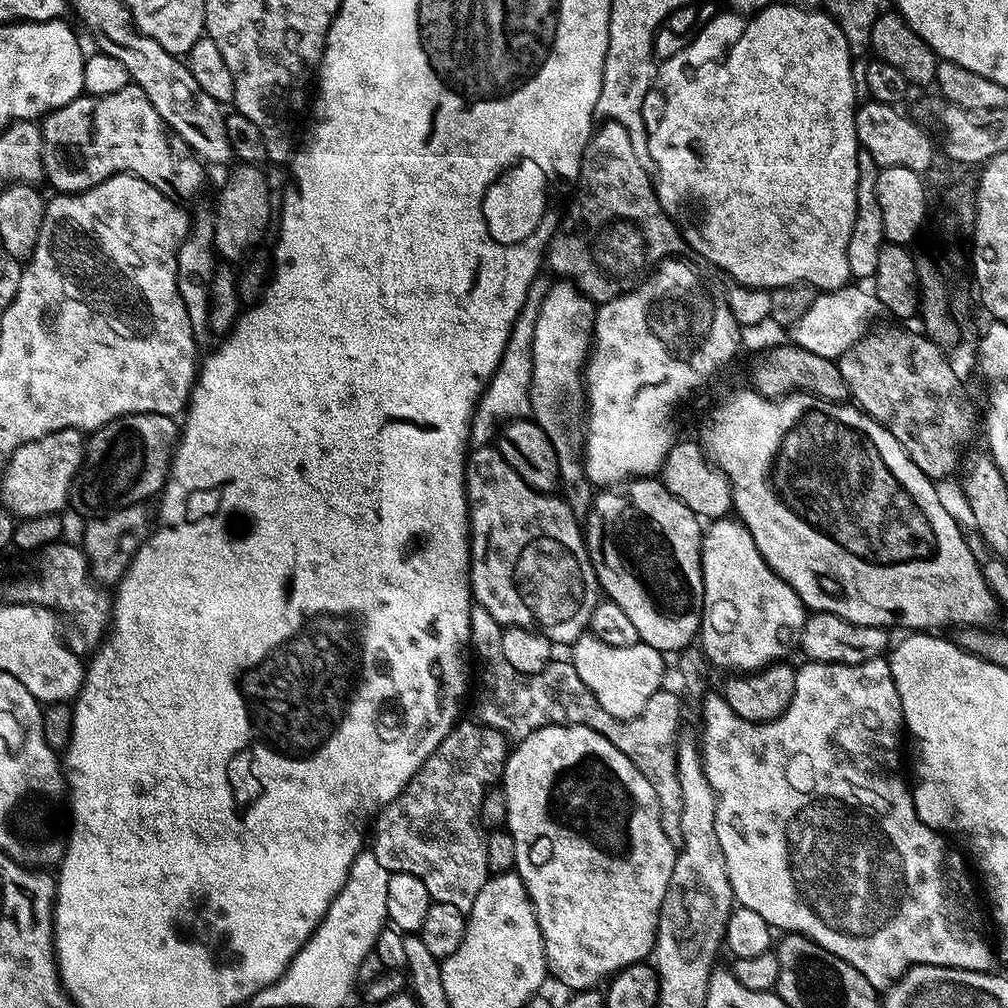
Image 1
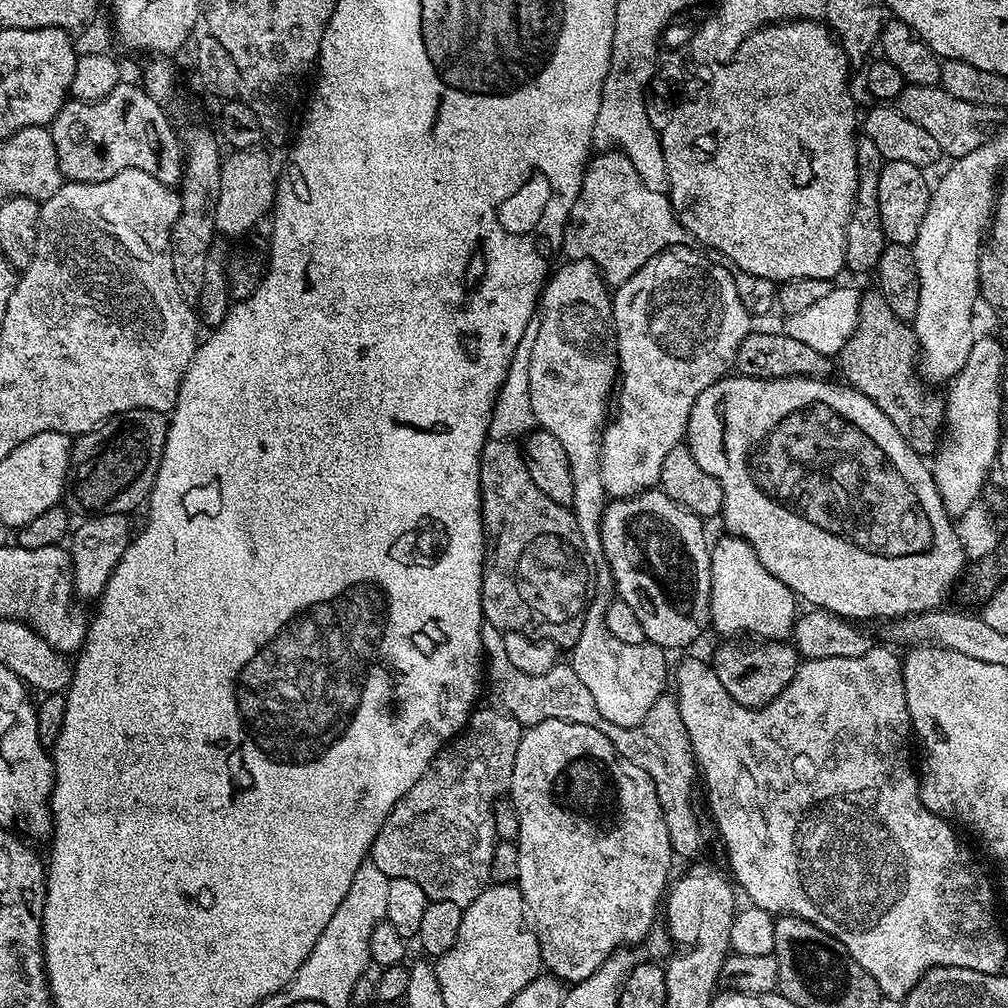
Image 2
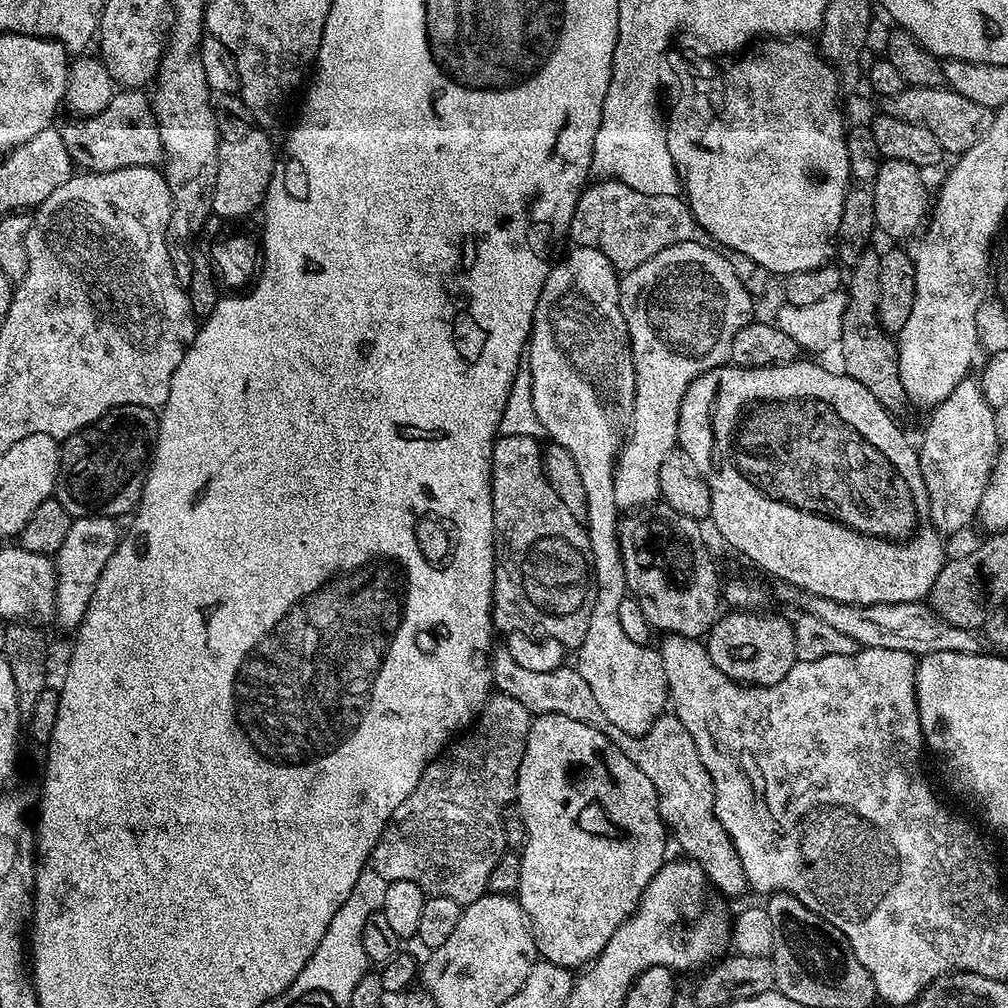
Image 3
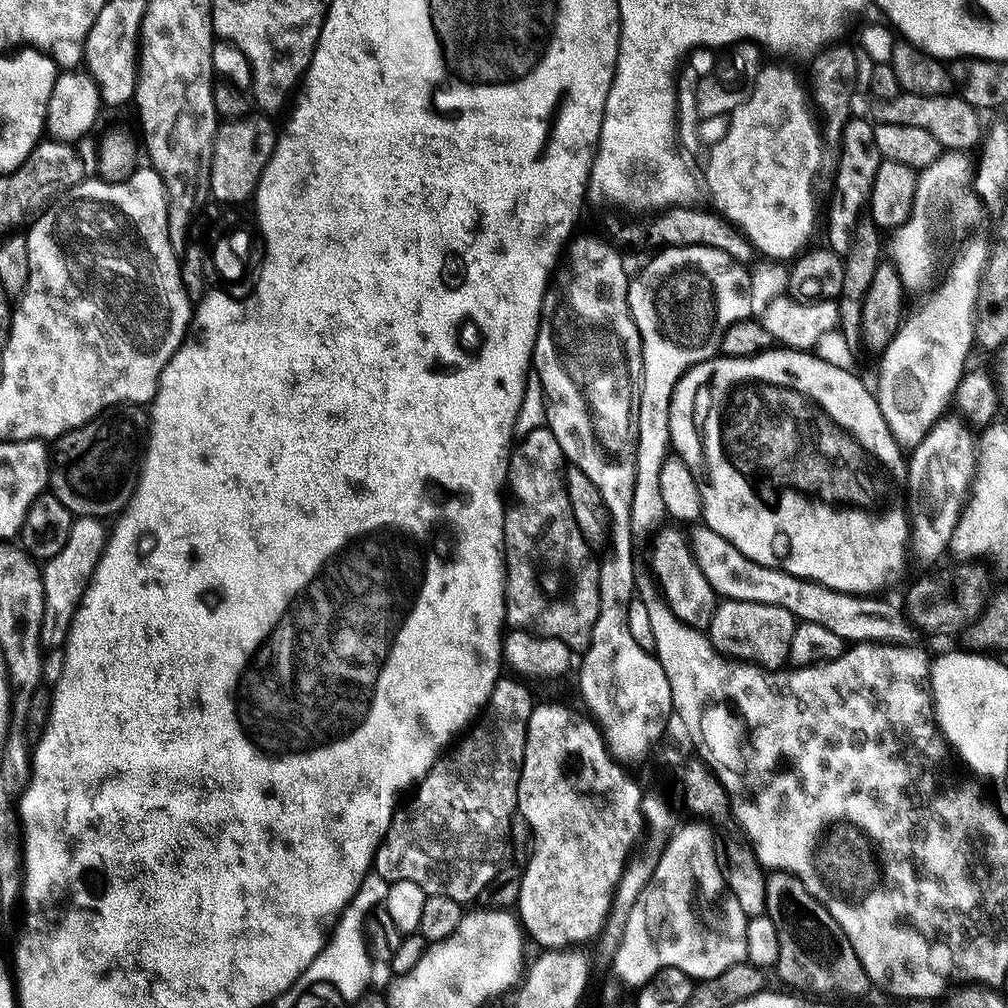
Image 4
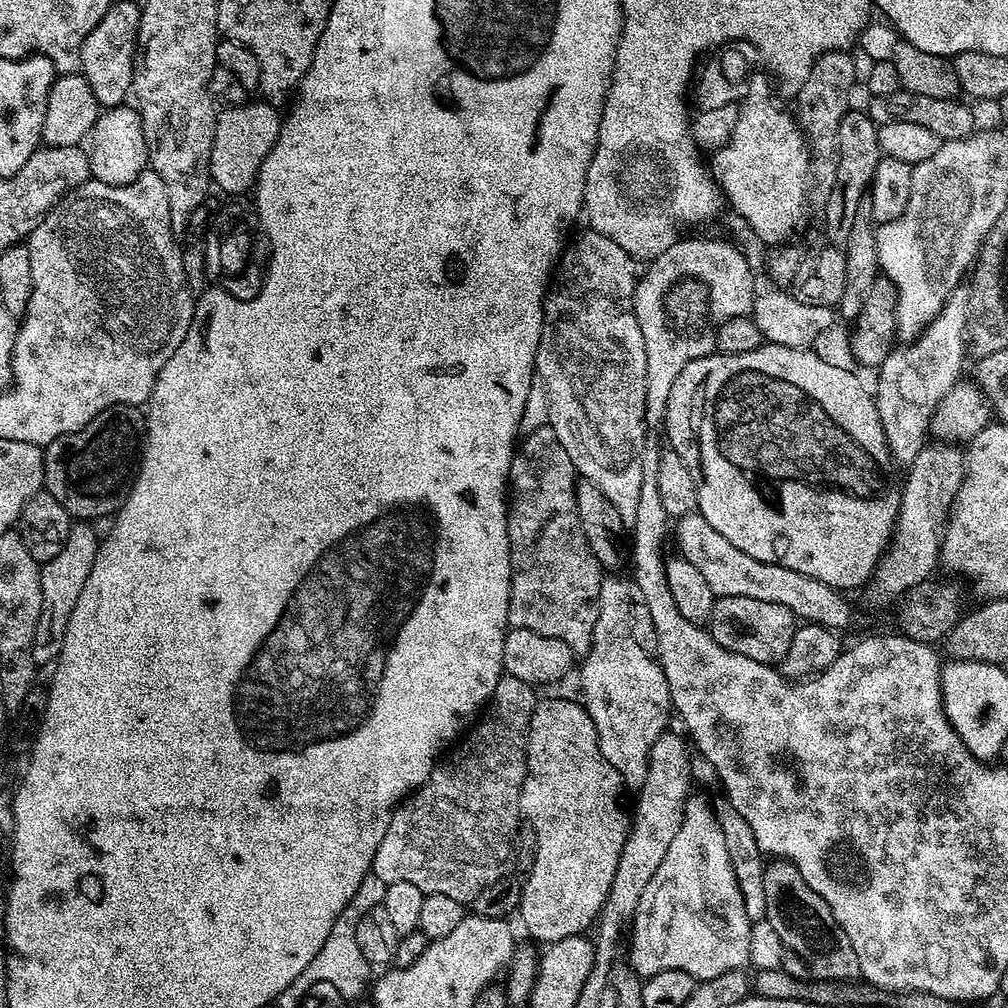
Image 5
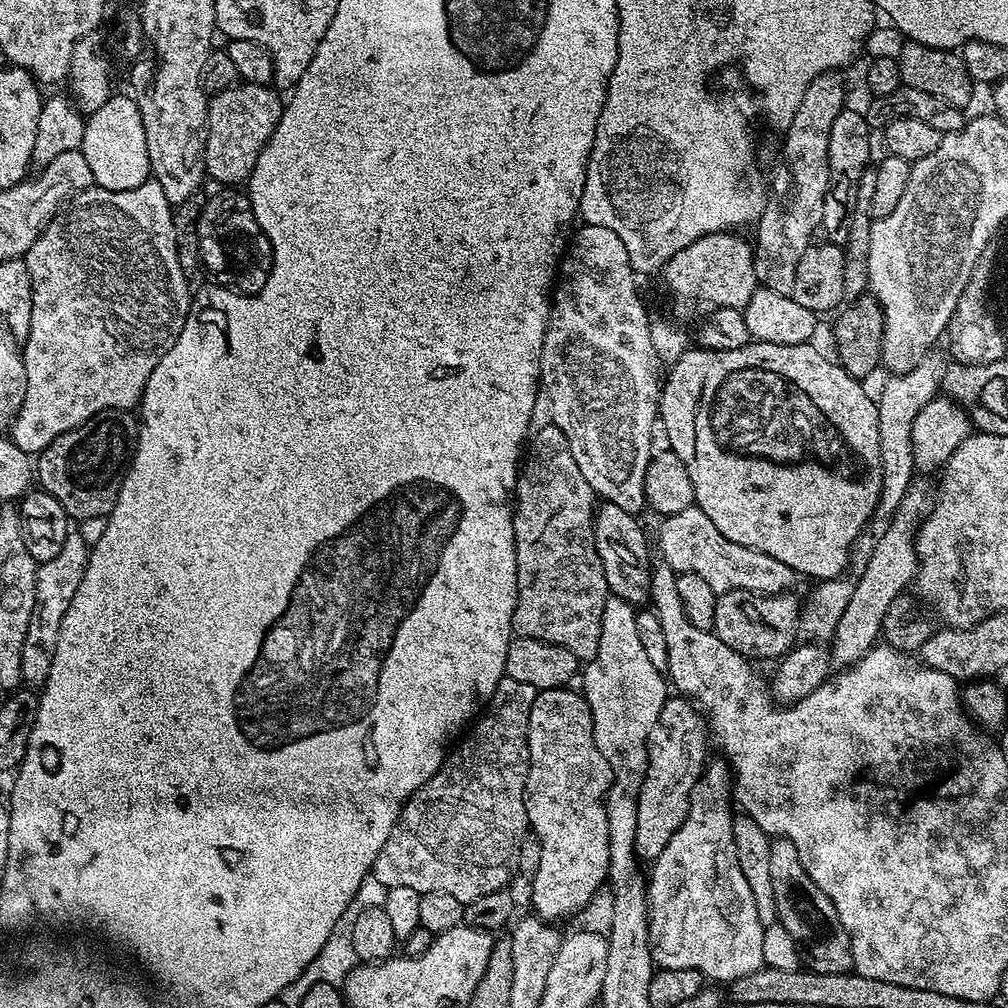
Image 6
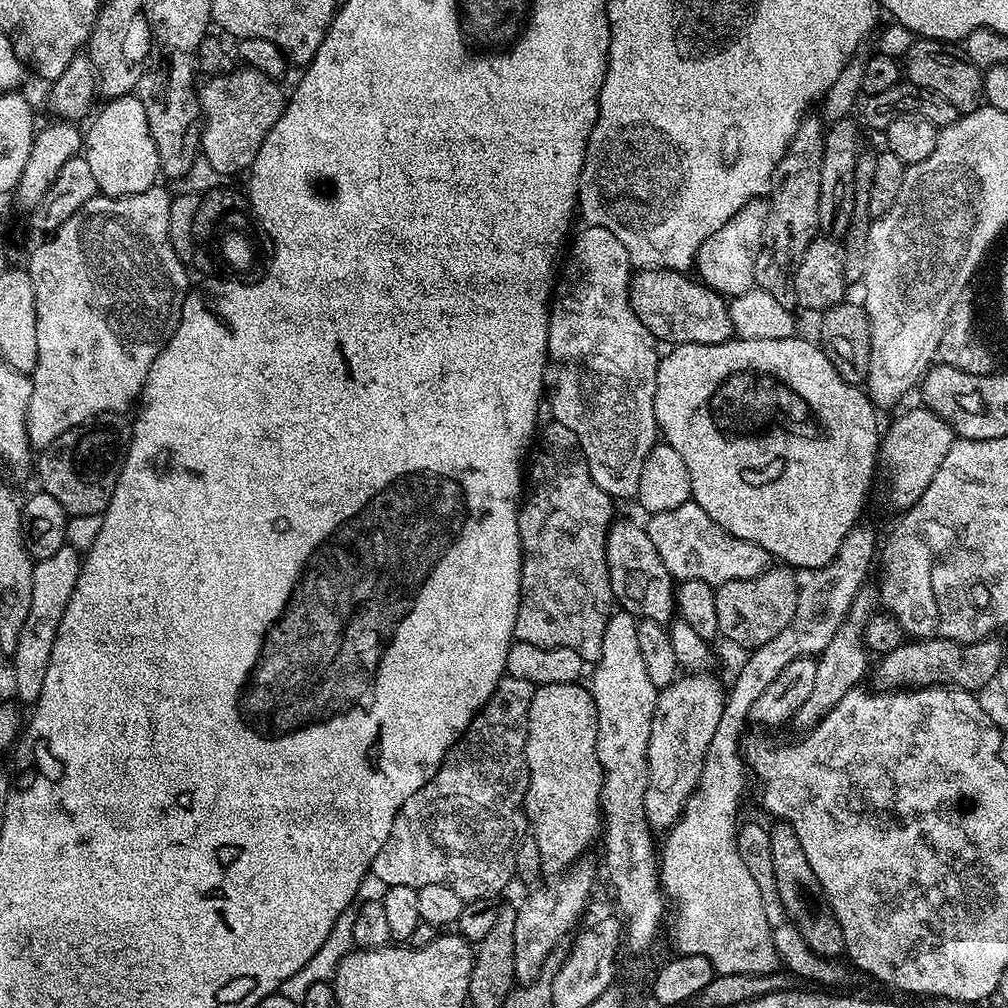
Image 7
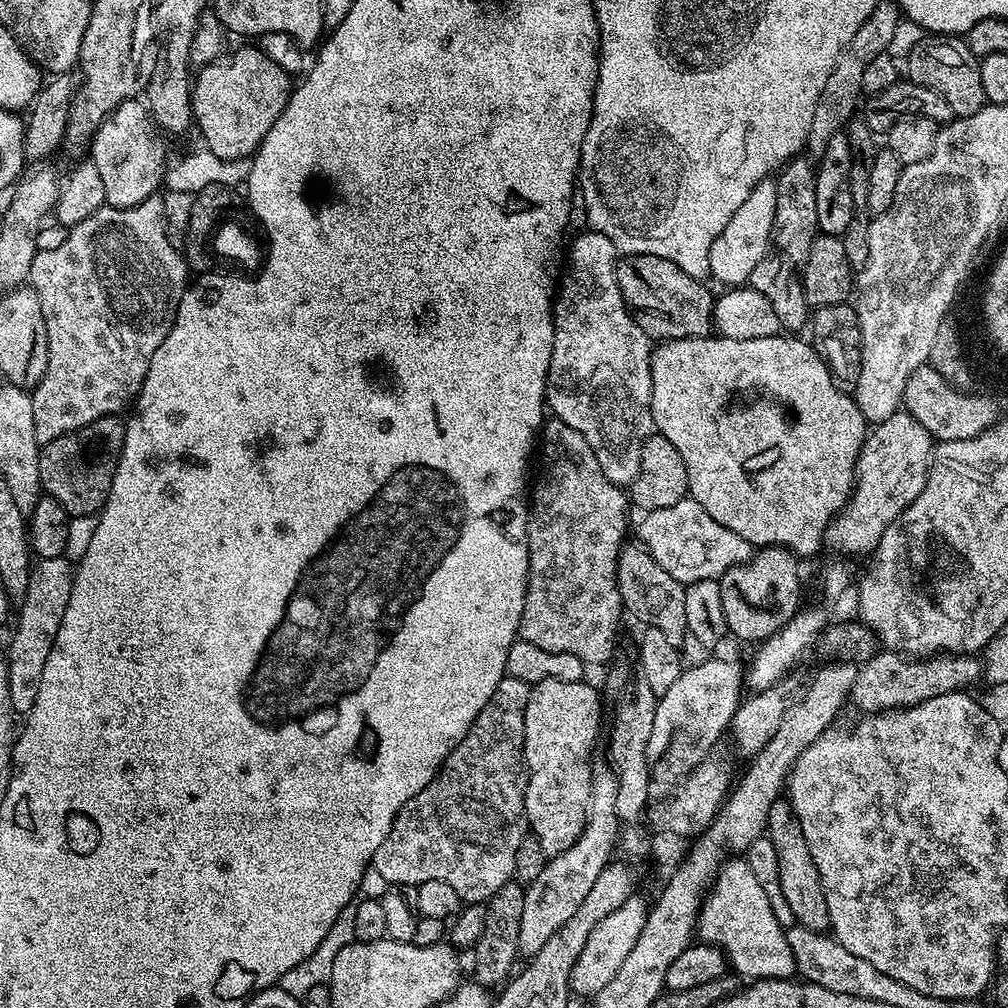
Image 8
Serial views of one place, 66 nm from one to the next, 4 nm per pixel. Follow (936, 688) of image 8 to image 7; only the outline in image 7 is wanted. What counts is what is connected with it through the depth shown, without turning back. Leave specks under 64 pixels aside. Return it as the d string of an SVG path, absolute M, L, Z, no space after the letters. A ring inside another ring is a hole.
M946 638L920 640L911 644L905 642L894 650L879 657L880 665L875 665L874 676L881 689L911 690L913 688L931 688L933 686L951 686L965 688L976 694L989 687L997 679L1000 667L1006 659L1004 644L1000 638L975 640L973 644L954 642Z

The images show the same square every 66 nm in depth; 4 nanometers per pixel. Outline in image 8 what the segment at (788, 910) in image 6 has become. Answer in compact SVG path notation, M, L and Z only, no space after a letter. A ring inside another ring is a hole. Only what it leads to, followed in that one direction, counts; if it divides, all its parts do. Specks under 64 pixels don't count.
M778 799L770 806L766 834L770 842L774 842L774 851L778 854L778 882L782 882L782 898L786 898L786 906L790 906L793 921L806 930L827 933L832 923L830 906L826 906L826 894L822 890L822 878L818 866L814 866L806 834L802 834L802 822L798 822L798 814L794 814L787 799Z

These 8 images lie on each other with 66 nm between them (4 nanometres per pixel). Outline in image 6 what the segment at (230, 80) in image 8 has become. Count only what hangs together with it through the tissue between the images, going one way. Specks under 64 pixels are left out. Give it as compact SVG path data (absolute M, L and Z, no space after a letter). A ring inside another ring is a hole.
M237 82L232 88L215 93L208 102L208 133L204 171L220 184L243 185L258 162L258 154L266 146L282 111L277 89L266 84Z

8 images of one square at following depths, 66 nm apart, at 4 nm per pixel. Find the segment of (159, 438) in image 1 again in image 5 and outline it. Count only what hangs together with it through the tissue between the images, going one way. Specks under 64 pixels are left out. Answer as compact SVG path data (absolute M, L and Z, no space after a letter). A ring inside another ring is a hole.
M116 404L102 410L86 426L59 436L44 448L44 488L77 521L119 513L138 471L138 449L144 443L145 427L146 416L139 407Z

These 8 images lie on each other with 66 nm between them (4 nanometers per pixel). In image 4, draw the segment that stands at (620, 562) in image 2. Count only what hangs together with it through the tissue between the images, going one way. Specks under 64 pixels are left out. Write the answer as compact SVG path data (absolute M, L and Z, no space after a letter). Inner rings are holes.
M661 527L651 537L651 540L653 539L652 572L656 575L656 581L654 581L655 587L658 589L662 599L670 606L670 610L681 622L690 625L692 628L707 629L709 622L714 618L714 610L718 603L716 591L710 586L710 582L706 582L706 574L702 574L702 566L698 566L698 562L692 557L692 550L685 533L683 536L678 529L668 527Z

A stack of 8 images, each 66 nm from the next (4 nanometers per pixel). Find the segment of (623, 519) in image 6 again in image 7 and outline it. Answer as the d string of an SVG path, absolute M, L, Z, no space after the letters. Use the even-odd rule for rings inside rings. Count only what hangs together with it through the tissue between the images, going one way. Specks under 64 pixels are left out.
M615 519L608 529L606 556L615 603L638 620L667 625L676 614L676 582L659 557L647 529L632 520Z

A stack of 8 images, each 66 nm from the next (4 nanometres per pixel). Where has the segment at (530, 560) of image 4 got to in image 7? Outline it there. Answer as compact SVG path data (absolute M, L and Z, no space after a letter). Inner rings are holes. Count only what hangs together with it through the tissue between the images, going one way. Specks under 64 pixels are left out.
M555 422L543 425L539 429L538 439L534 444L534 455L530 460L530 471L527 473L526 480L526 491L523 493L520 505L520 545L524 551L522 574L520 575L520 609L518 610L518 618L512 635L516 640L530 642L534 646L574 650L574 654L581 656L584 661L595 662L599 660L602 654L602 638L606 634L606 622L614 611L610 571L607 570L606 556L608 529L614 521L614 514L612 514L613 497L608 496L606 490L602 490L602 486L598 486L598 482L594 482L594 478L588 469L588 460L584 456L584 451L580 448L580 443L574 434L574 430Z

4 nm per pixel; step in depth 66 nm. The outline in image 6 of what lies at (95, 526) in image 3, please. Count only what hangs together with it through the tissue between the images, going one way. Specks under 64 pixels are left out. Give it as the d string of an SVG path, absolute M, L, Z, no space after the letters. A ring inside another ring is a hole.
M69 531L62 550L50 562L39 565L36 570L36 601L30 618L30 630L26 630L26 642L22 642L22 681L29 689L43 689L46 678L50 674L50 665L54 663L54 650L58 650L58 630L62 630L62 618L66 618L66 610L74 599L74 590L82 586L82 574L86 574L90 546L80 536L79 531Z

